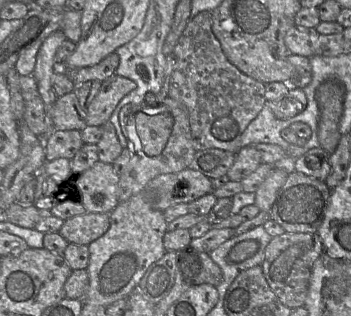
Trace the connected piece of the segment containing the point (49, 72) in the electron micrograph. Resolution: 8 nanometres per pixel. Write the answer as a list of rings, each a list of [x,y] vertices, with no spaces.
[[[59,29],[43,41],[37,54],[32,75],[37,82],[40,97],[47,108],[51,108],[58,98],[52,88],[52,77],[60,71],[60,65],[56,63],[56,54],[65,40],[64,32]]]

